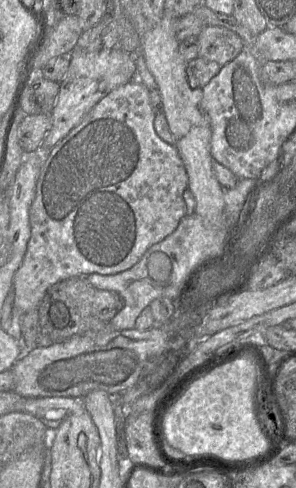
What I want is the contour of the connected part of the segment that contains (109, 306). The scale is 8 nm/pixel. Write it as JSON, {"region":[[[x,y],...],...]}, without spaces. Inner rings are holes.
{"region":[[[71,277],[61,280],[48,289],[38,306],[40,332],[48,335],[53,342],[67,340],[85,331],[104,329],[110,320],[121,310],[123,300],[113,291],[97,289],[85,277]]]}

